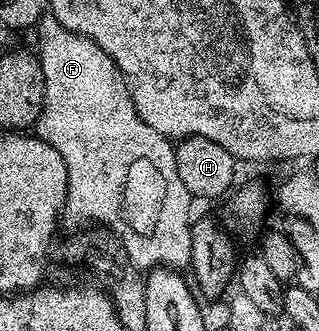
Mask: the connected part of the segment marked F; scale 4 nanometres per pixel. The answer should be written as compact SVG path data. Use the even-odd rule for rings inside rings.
M52 16L42 18L35 33L37 33L38 40L41 41L39 61L45 81L45 99L41 115L37 118L35 134L47 144L51 144L51 148L55 148L55 152L59 152L59 156L63 156L63 164L67 164L69 195L65 197L65 206L73 209L79 217L86 218L89 221L86 223L100 224L102 227L112 230L121 241L121 246L127 252L127 256L137 266L142 268L188 267L191 263L191 244L193 243L193 231L191 221L189 222L191 196L187 192L187 188L183 188L183 180L179 180L179 168L175 168L174 143L168 138L159 136L159 132L155 132L155 128L147 128L147 124L143 124L143 120L139 120L139 116L135 112L135 104L129 95L129 86L125 83L125 77L119 72L115 60L111 60L111 56L107 56L107 52L103 52L103 48L99 48L99 44L95 44L89 38L84 38L81 34L63 28L59 24L59 20Z

